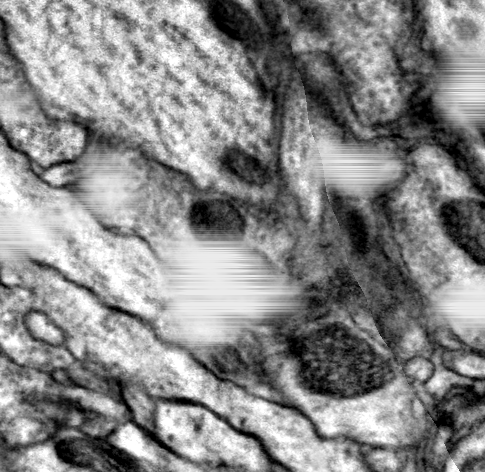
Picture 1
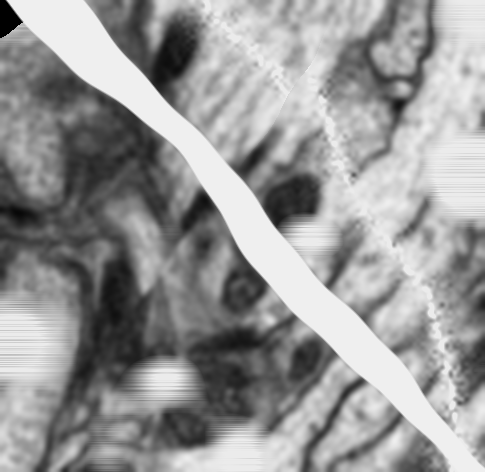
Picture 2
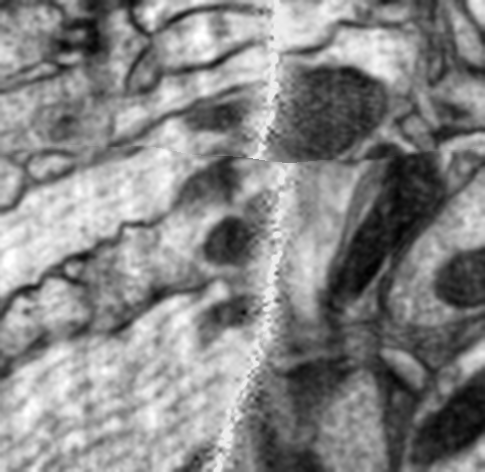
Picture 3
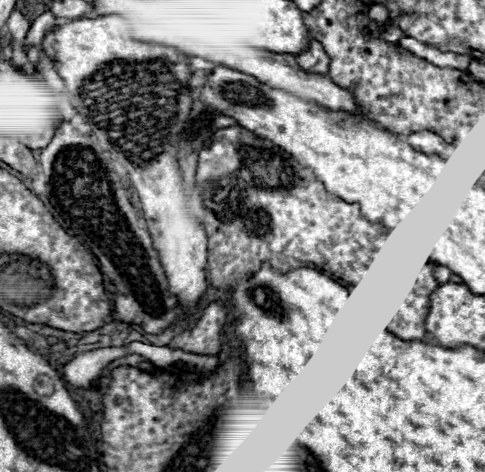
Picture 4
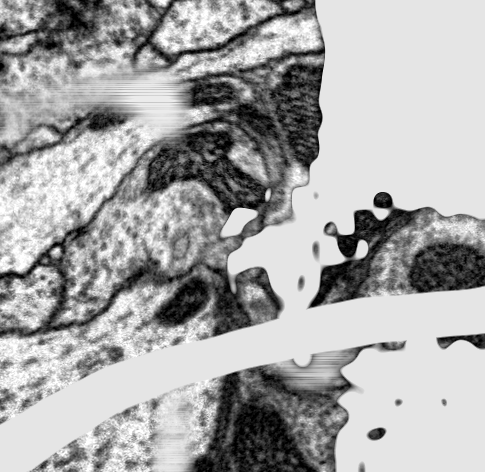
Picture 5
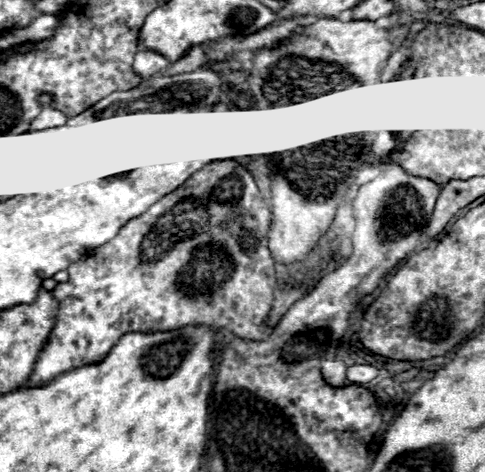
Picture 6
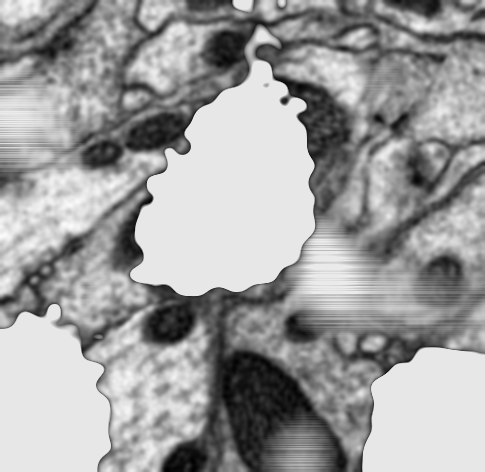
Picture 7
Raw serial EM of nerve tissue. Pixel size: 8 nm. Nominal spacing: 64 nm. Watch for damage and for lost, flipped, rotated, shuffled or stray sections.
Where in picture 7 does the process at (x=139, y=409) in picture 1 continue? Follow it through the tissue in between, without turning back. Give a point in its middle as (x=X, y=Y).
(x=133, y=99)

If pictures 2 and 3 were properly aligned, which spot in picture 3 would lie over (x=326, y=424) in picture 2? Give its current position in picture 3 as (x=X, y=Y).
(x=251, y=47)

